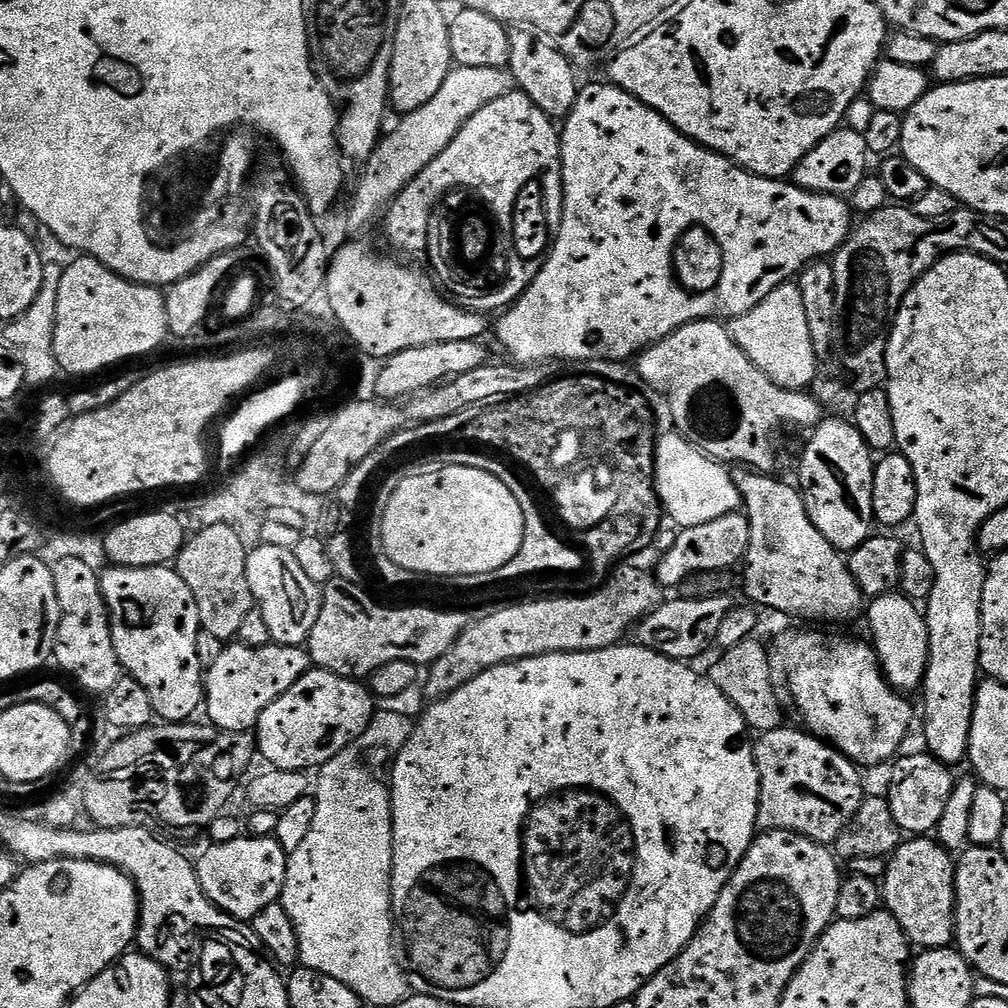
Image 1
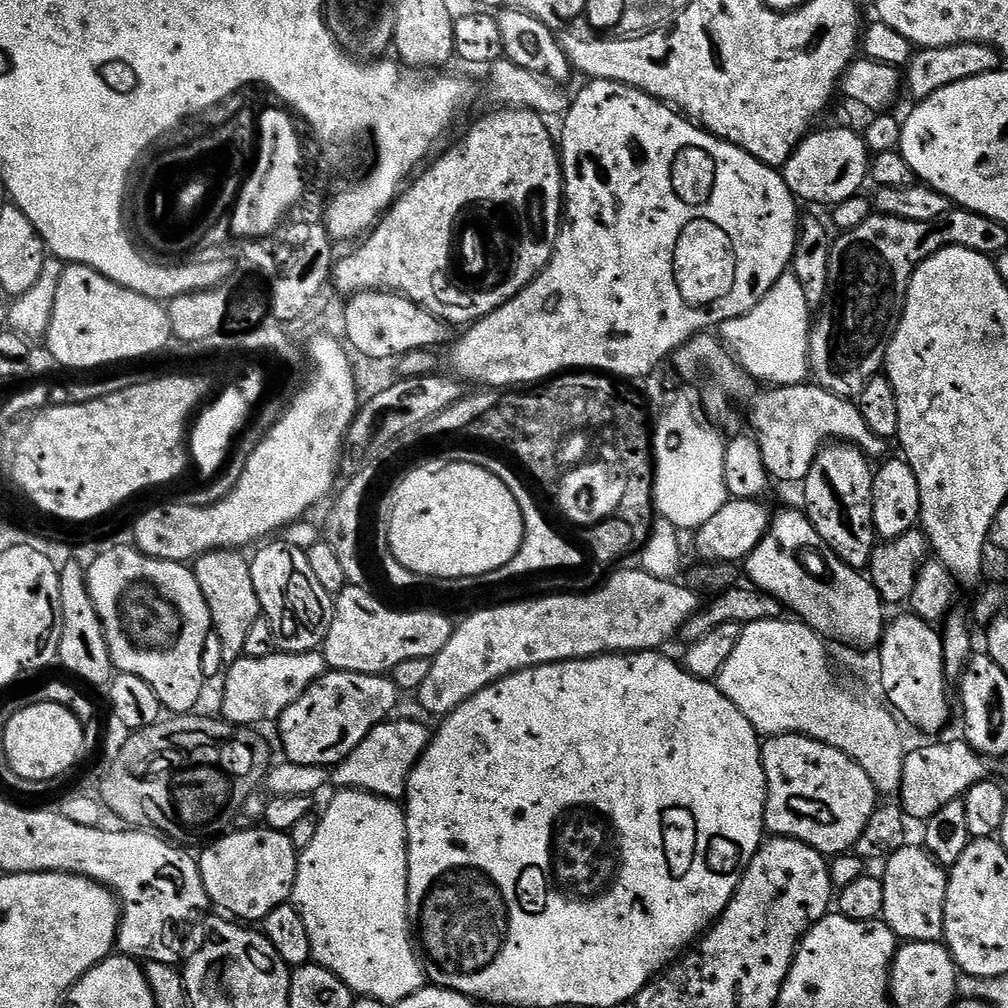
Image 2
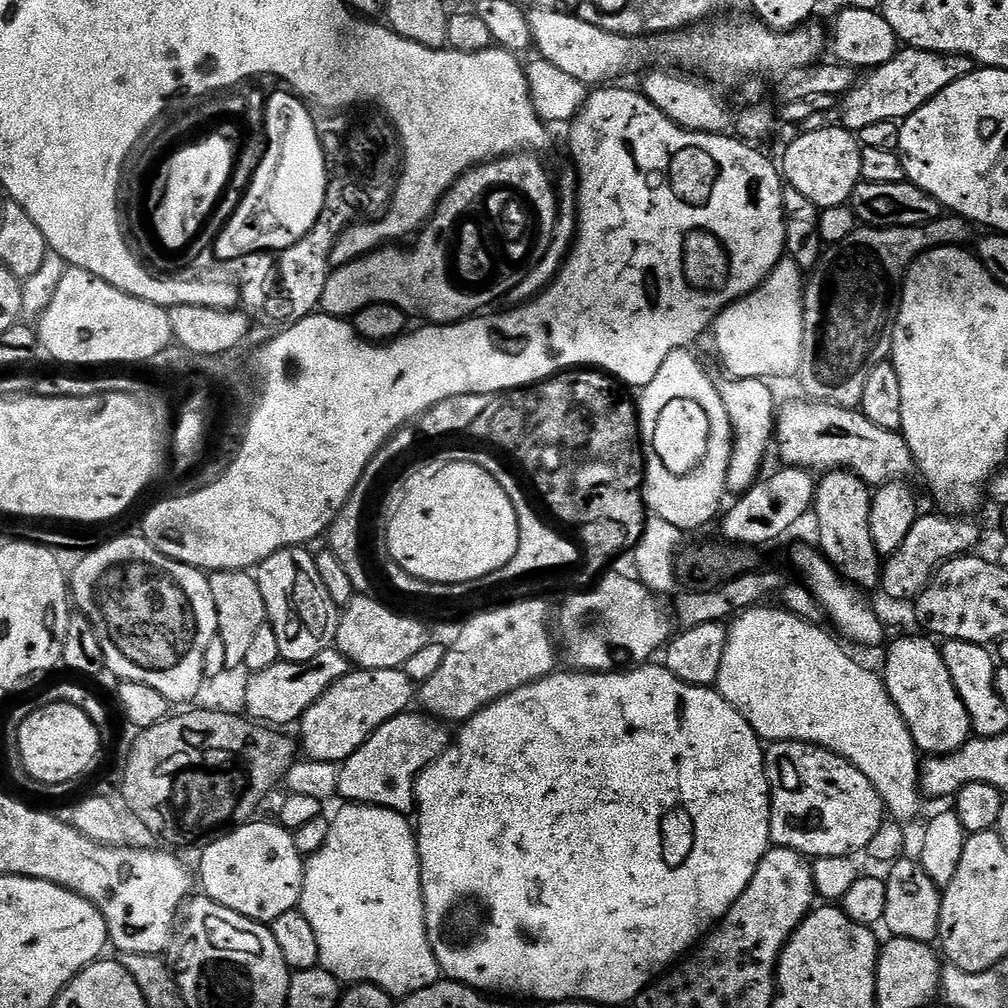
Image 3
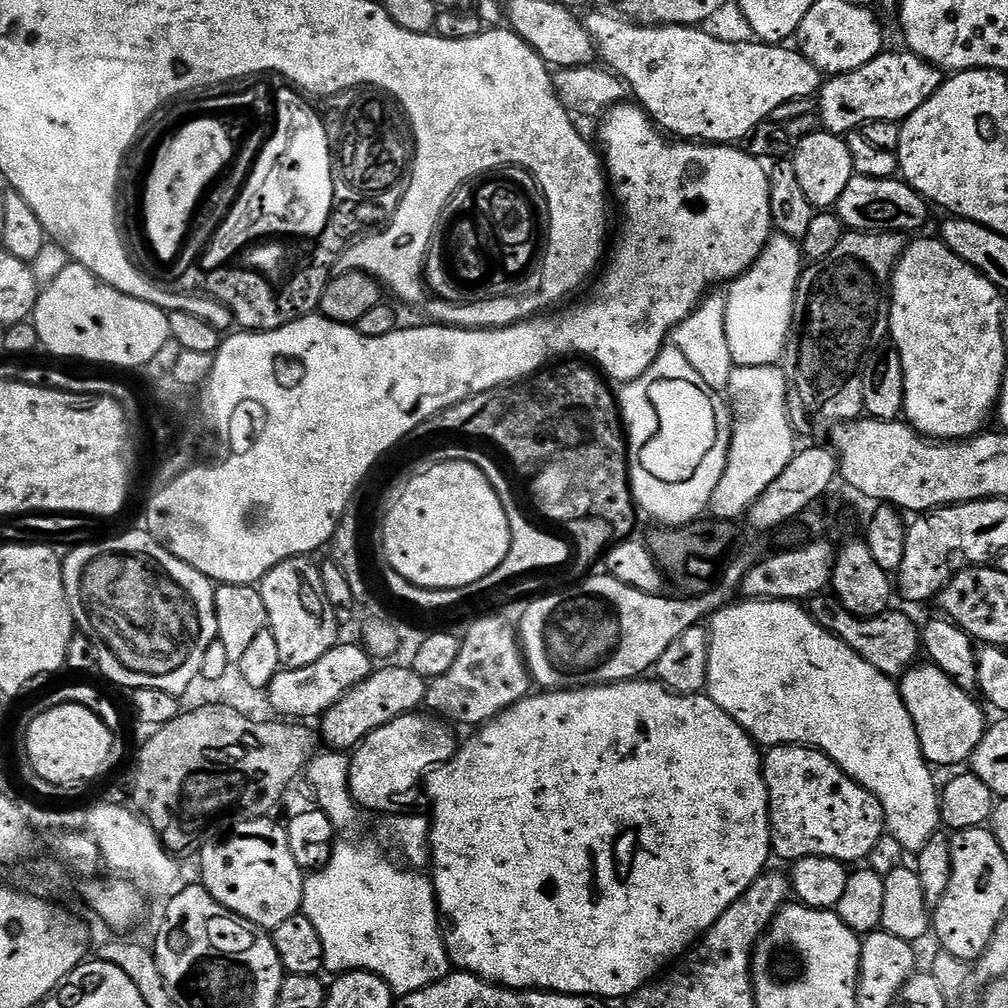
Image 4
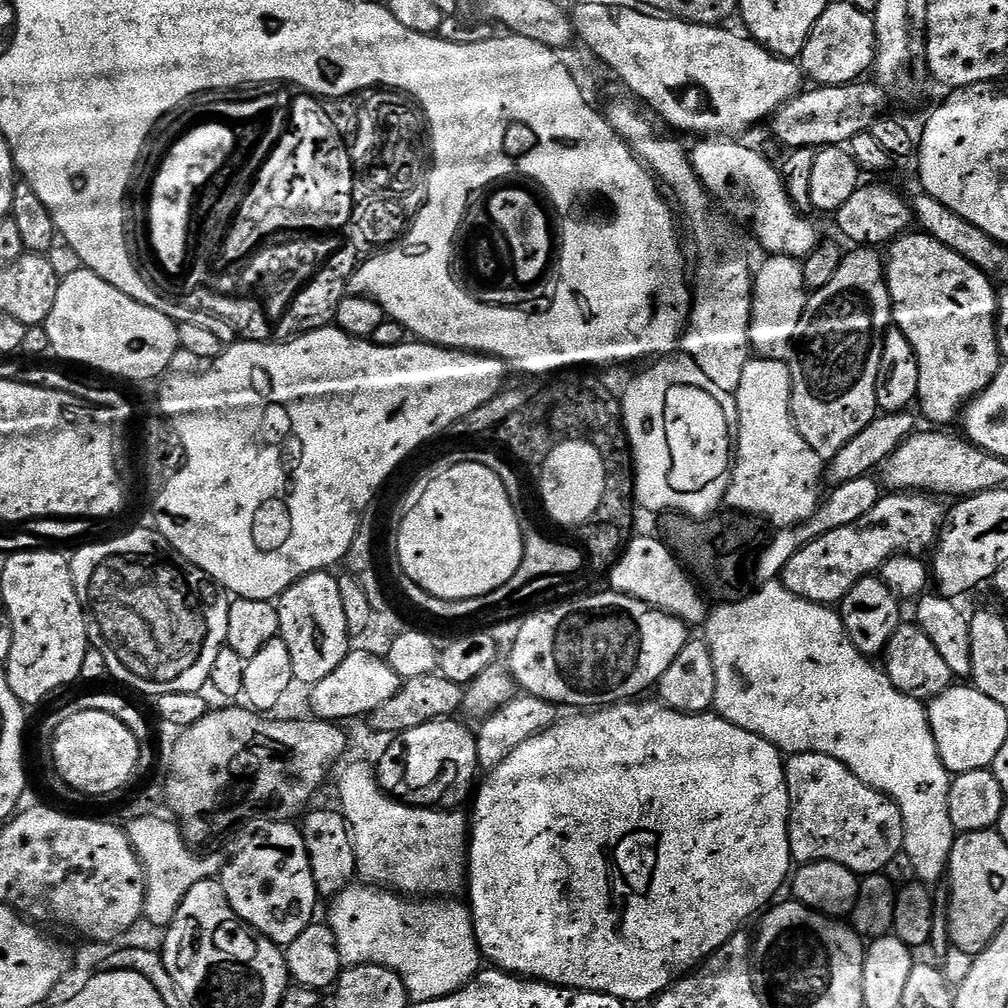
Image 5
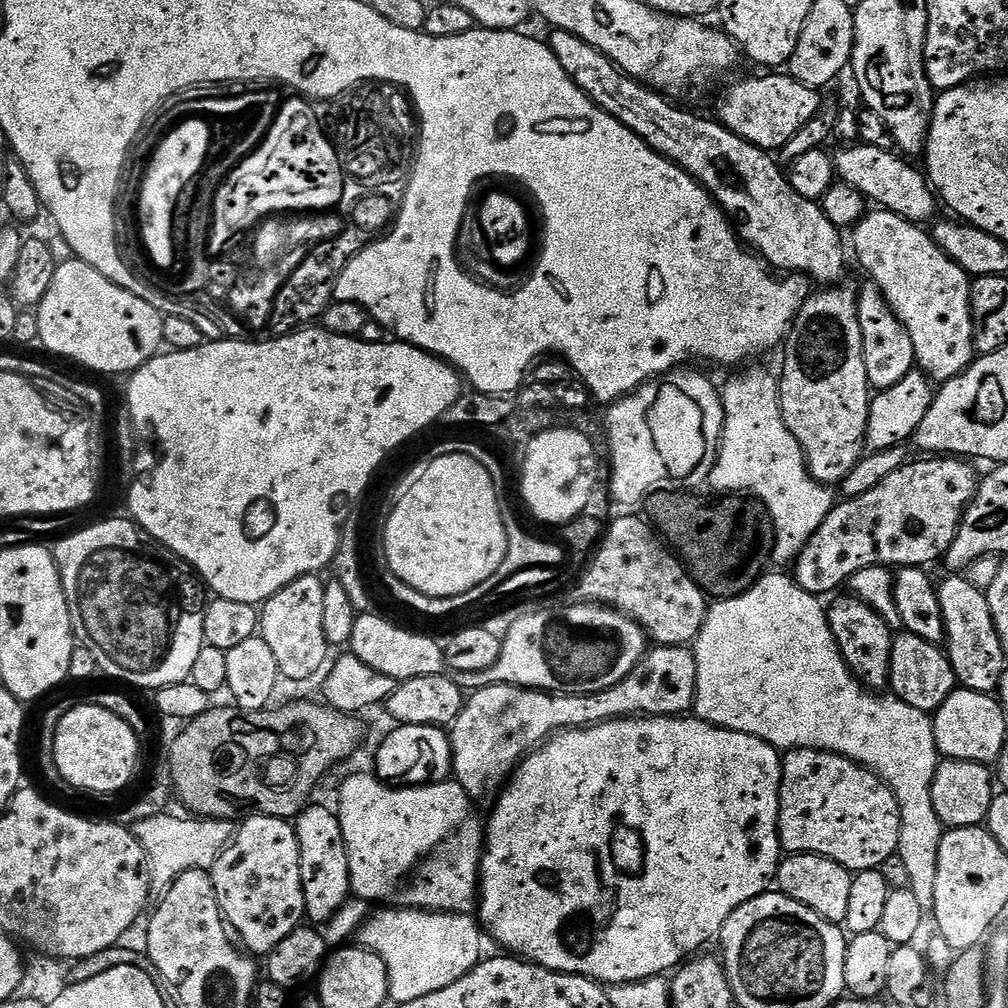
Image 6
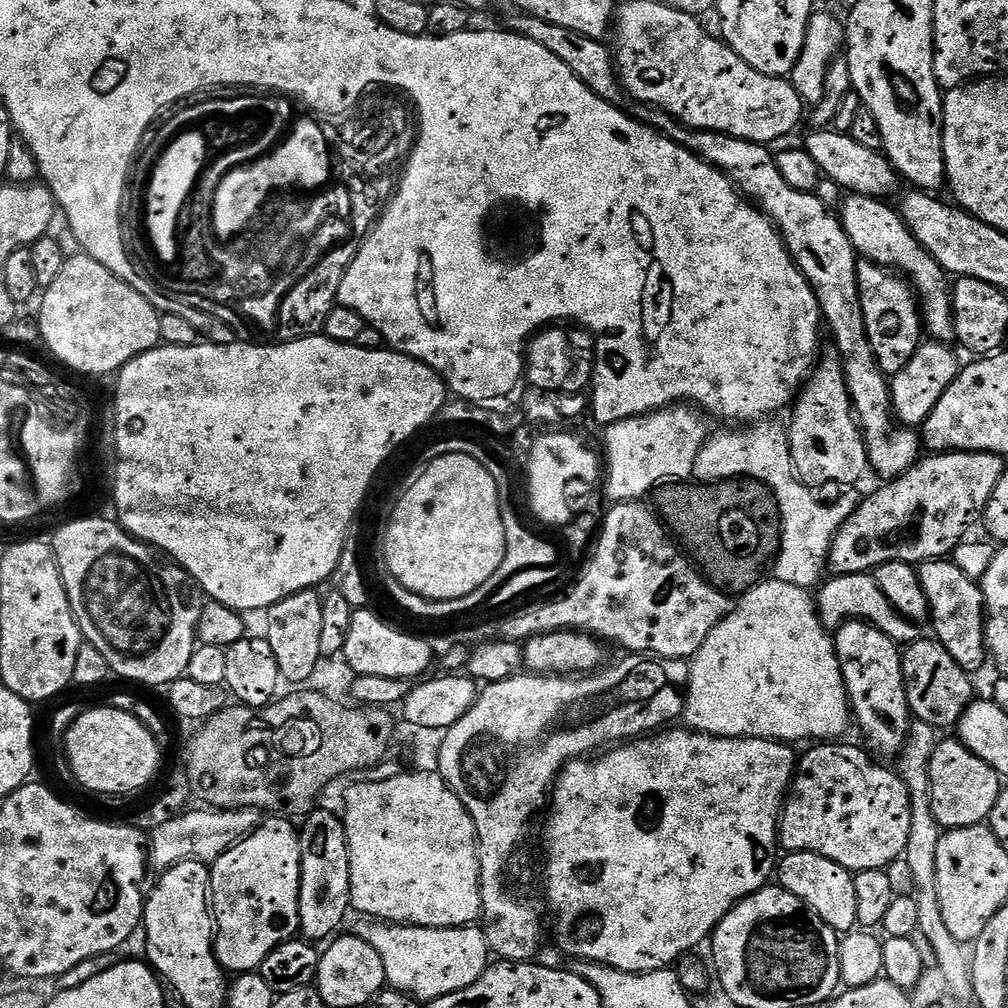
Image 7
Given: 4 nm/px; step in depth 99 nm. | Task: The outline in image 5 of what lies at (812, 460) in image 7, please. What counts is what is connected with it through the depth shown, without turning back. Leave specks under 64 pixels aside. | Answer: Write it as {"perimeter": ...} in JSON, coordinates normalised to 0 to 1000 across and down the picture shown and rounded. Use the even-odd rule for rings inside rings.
{"perimeter":[[[849,244],[846,245],[846,250],[841,250],[832,255],[831,261],[827,268],[826,274],[814,286],[809,287],[799,297],[798,307],[794,313],[794,319],[790,322],[790,329],[786,332],[786,340],[784,348],[780,353],[780,360],[784,371],[786,372],[786,418],[789,419],[790,425],[796,431],[796,435],[808,447],[815,454],[824,454],[829,451],[829,448],[839,442],[839,438],[843,438],[843,435],[847,435],[852,431],[864,417],[868,417],[871,412],[869,404],[869,392],[867,391],[867,383],[869,382],[869,374],[866,366],[861,366],[861,356],[866,356],[867,353],[867,337],[865,341],[865,309],[868,306],[882,305],[883,299],[880,293],[875,292],[875,254],[873,254],[868,245],[865,244]]]}

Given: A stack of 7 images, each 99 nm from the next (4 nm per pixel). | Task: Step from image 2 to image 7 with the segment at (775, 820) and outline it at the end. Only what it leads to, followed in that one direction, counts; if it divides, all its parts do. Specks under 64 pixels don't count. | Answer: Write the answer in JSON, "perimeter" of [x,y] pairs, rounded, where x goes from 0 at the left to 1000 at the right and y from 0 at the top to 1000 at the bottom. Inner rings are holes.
{"perimeter":[[[813,736],[803,744],[799,750],[795,749],[792,754],[789,771],[784,779],[784,785],[779,793],[776,809],[774,811],[774,820],[772,822],[772,837],[779,846],[783,845],[807,845],[815,851],[823,851],[823,855],[831,855],[840,865],[850,866],[859,863],[871,863],[872,861],[880,862],[881,858],[888,853],[894,852],[903,835],[903,815],[905,814],[905,793],[903,784],[899,780],[897,773],[893,771],[892,765],[876,762],[873,758],[868,758],[856,741],[848,742],[845,738],[833,738],[837,736]]]}

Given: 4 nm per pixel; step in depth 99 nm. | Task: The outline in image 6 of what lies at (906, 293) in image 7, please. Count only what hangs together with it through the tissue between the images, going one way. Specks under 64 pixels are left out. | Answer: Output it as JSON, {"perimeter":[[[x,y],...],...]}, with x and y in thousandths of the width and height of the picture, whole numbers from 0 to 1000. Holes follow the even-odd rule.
{"perimeter":[[[868,280],[852,283],[851,315],[855,323],[855,351],[859,359],[859,375],[862,382],[869,389],[878,389],[880,385],[891,383],[899,371],[903,371],[910,364],[907,351],[907,339],[903,339],[903,331],[885,305],[879,300],[875,288]]]}

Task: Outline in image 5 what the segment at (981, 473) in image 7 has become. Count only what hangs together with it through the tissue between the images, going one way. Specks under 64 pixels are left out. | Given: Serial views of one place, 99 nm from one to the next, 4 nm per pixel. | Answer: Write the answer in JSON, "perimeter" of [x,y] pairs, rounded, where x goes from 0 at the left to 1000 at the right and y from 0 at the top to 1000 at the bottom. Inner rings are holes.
{"perimeter":[[[889,486],[884,490],[874,491],[869,501],[862,508],[843,521],[833,522],[821,529],[815,530],[803,540],[796,541],[780,558],[772,575],[784,589],[797,595],[818,601],[832,600],[833,595],[854,574],[854,572],[868,568],[877,563],[877,559],[890,550],[917,550],[926,543],[927,533],[931,528],[931,521],[935,516],[935,504],[928,491],[908,486]]]}

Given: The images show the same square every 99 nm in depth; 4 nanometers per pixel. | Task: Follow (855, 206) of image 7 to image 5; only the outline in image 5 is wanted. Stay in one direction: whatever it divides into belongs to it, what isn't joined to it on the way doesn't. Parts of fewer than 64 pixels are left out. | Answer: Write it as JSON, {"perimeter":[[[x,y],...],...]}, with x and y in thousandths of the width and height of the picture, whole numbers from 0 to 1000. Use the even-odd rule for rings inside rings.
{"perimeter":[[[905,228],[892,233],[879,247],[879,293],[883,299],[883,311],[889,316],[886,317],[888,324],[899,331],[909,352],[909,397],[913,401],[913,409],[929,420],[926,422],[940,423],[947,413],[949,416],[953,402],[981,381],[992,366],[994,354],[988,342],[989,287],[984,286],[985,279],[961,258],[935,244],[935,240],[926,234],[918,234],[916,229]]]}

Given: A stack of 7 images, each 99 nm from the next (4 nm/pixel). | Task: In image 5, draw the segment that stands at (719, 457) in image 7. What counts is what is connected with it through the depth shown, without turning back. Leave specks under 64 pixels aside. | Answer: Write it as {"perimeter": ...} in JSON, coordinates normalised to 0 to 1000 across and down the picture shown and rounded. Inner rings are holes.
{"perimeter":[[[743,355],[735,365],[735,374],[728,390],[728,455],[721,473],[718,496],[723,505],[747,513],[759,512],[771,525],[795,520],[805,512],[815,496],[813,460],[815,453],[798,438],[786,418],[786,372],[774,355]]]}

